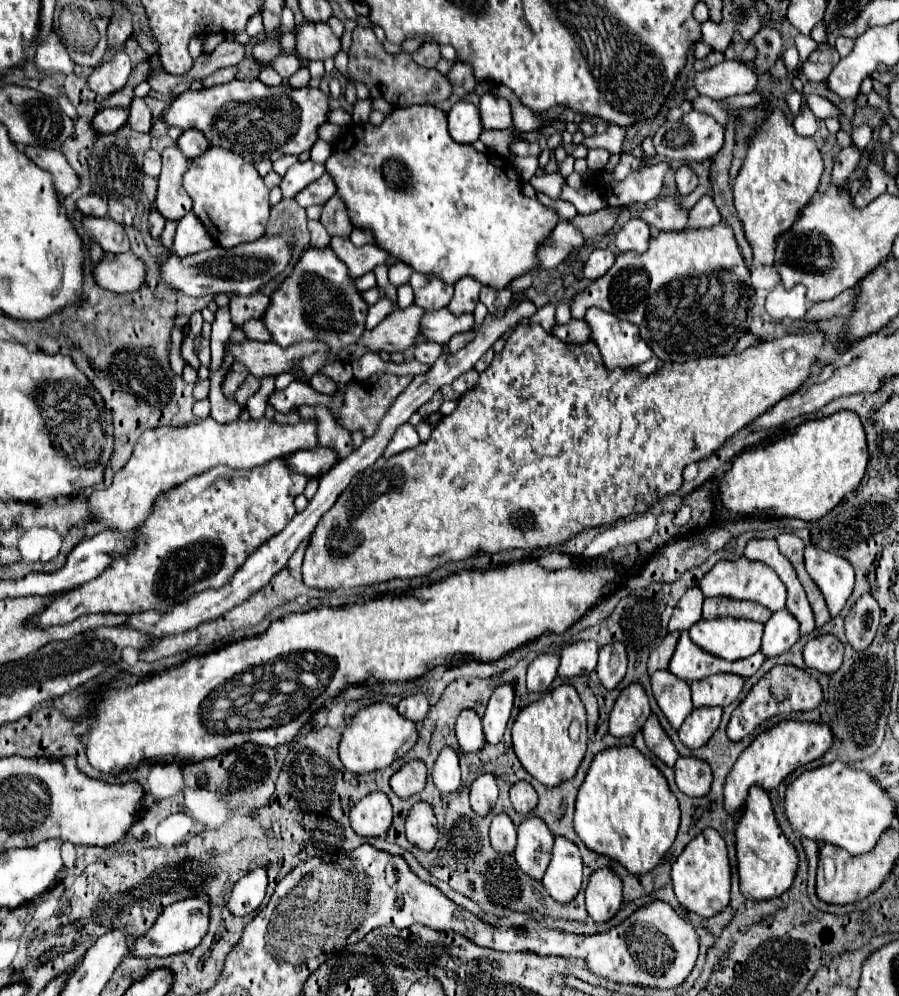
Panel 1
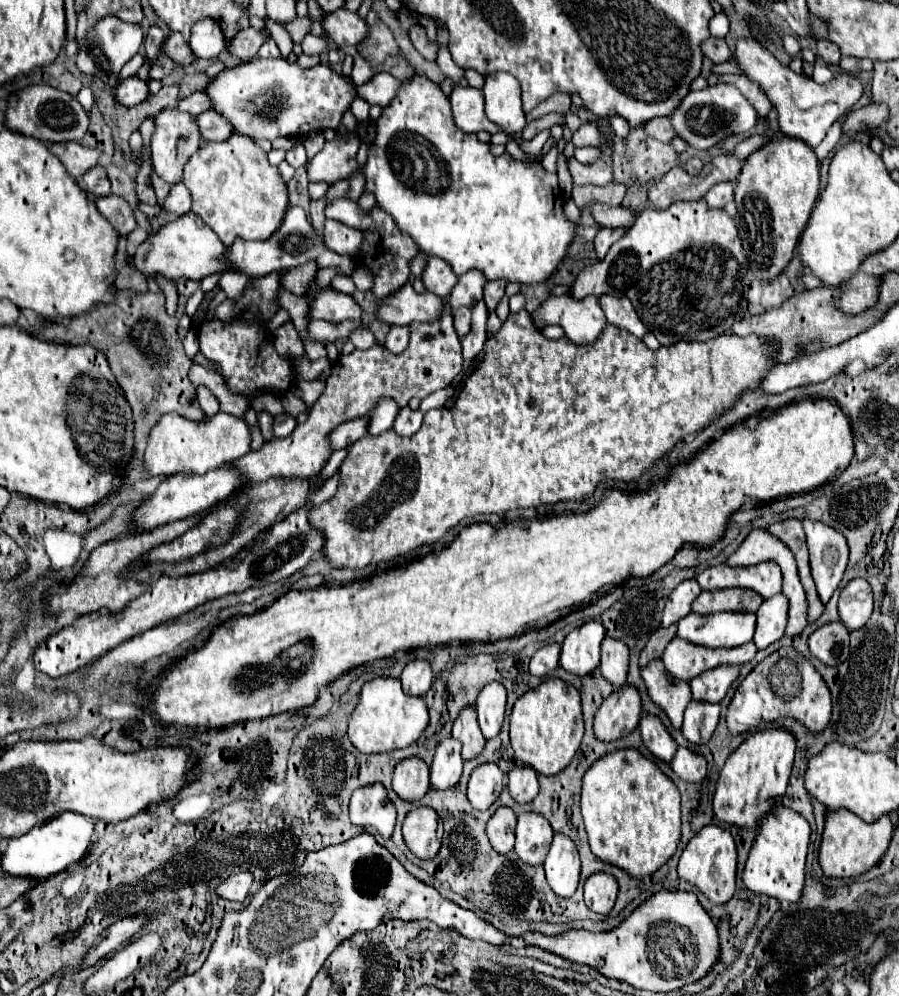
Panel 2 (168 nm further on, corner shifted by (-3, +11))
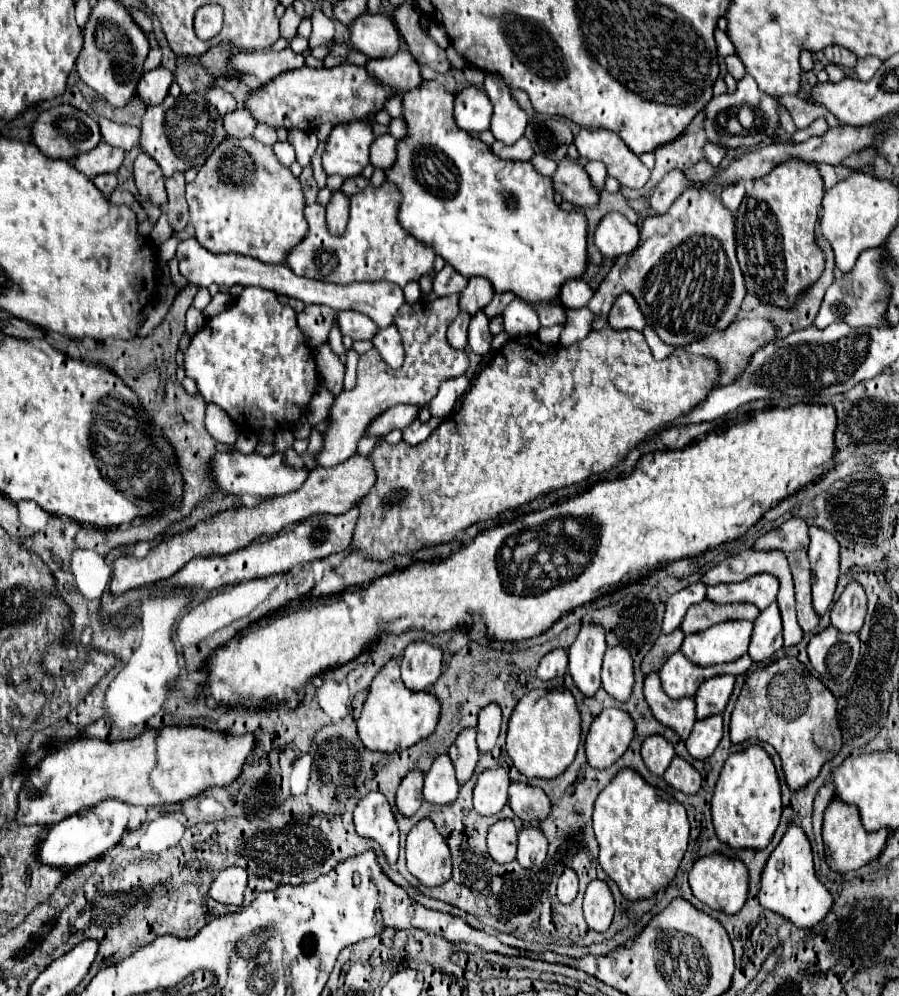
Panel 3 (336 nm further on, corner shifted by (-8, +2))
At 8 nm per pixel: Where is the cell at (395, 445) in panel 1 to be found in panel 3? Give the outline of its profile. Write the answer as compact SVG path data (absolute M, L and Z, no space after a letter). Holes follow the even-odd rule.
M431 418L429 422L422 422L422 420L412 422L410 426L406 426L402 430L404 432L404 442L408 442L412 446L424 442L443 421L444 418Z

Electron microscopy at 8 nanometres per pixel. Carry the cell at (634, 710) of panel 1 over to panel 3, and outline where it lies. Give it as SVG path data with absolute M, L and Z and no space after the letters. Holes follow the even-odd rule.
M620 708L604 710L590 726L586 736L586 756L590 766L602 770L612 766L634 738L634 720Z

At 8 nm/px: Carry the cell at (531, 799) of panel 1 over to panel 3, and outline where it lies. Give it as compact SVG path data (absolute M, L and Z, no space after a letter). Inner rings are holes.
M512 782L508 790L508 804L514 810L514 814L524 820L544 820L550 812L550 800L544 794L544 790L536 786L528 786L522 782Z

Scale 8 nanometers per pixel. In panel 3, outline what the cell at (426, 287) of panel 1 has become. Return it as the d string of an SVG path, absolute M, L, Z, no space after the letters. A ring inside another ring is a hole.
M446 264L442 268L440 274L436 274L434 278L434 292L436 296L452 296L452 294L460 294L468 284L468 278L460 276L450 264Z

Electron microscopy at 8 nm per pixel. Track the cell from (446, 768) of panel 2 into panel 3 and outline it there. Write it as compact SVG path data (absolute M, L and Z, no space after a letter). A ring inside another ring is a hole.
M446 754L438 756L424 778L424 800L440 806L452 804L458 796L458 790L460 784L456 782L456 770L452 766L452 760Z

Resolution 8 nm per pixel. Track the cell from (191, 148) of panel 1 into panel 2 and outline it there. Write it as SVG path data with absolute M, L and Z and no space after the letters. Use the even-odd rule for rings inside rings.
M209 109L197 117L199 129L203 133L203 139L207 141L225 141L229 135L235 133L233 125L215 109Z

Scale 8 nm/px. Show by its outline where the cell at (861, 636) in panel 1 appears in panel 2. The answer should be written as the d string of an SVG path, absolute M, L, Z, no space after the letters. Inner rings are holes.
M851 579L839 595L839 617L849 631L863 627L873 611L873 593L865 579Z

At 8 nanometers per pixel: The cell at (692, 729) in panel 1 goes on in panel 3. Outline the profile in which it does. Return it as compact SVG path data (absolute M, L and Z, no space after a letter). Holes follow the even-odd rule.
M710 716L694 724L694 730L686 740L686 748L692 758L704 760L716 750L720 740L722 740L722 716Z

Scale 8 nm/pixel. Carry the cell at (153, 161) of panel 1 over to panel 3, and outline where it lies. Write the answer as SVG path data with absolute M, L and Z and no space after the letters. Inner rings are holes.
M104 116L98 118L98 124L102 130L102 138L112 146L120 146L122 150L132 150L134 146L140 144L140 130L138 128L114 124Z

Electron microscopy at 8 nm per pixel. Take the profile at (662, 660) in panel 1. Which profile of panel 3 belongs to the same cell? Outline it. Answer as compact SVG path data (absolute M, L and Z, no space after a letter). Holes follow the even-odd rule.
M678 628L672 634L662 634L656 644L652 646L652 650L646 654L646 658L642 660L642 674L650 674L650 672L658 672L660 666L666 662L668 656L672 656L676 650L680 650L684 640L684 632Z

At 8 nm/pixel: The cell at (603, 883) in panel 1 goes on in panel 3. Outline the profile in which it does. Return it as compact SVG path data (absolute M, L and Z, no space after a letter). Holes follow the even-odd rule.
M592 880L584 894L584 918L590 928L604 932L610 928L614 916L614 898L606 882Z

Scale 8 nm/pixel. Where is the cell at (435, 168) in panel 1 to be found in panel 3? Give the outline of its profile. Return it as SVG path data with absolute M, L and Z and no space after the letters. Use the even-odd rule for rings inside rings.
M424 80L418 88L406 92L402 96L402 120L408 128L408 134L398 140L398 156L396 156L396 162L384 170L386 174L386 180L392 182L400 194L402 194L402 202L400 202L400 208L398 208L398 222L400 226L412 234L416 240L420 240L422 244L430 246L438 256L444 258L444 262L452 264L454 270L458 270L462 276L466 278L472 278L472 276L482 276L482 278L488 278L494 292L514 292L520 300L524 302L532 302L532 304L540 304L540 302L550 302L554 296L558 296L560 292L560 286L566 282L566 280L572 280L572 278L580 278L586 270L586 218L584 214L572 210L572 212L564 212L556 202L554 202L554 186L552 186L552 180L548 176L542 176L530 162L506 162L506 160L500 160L492 154L490 146L484 144L482 140L476 140L472 138L468 132L460 130L454 122L454 114L452 114L452 102L454 102L454 96L448 94L444 90L442 84L438 82L428 82Z

